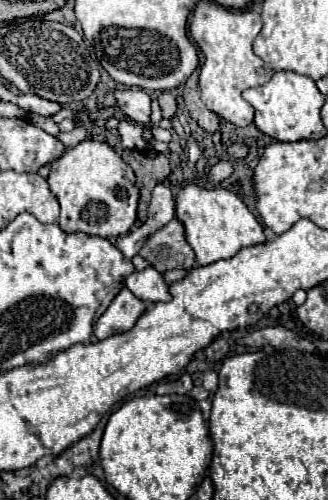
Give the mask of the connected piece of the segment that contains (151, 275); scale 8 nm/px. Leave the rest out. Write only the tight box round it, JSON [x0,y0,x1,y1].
[125,268,171,304]

